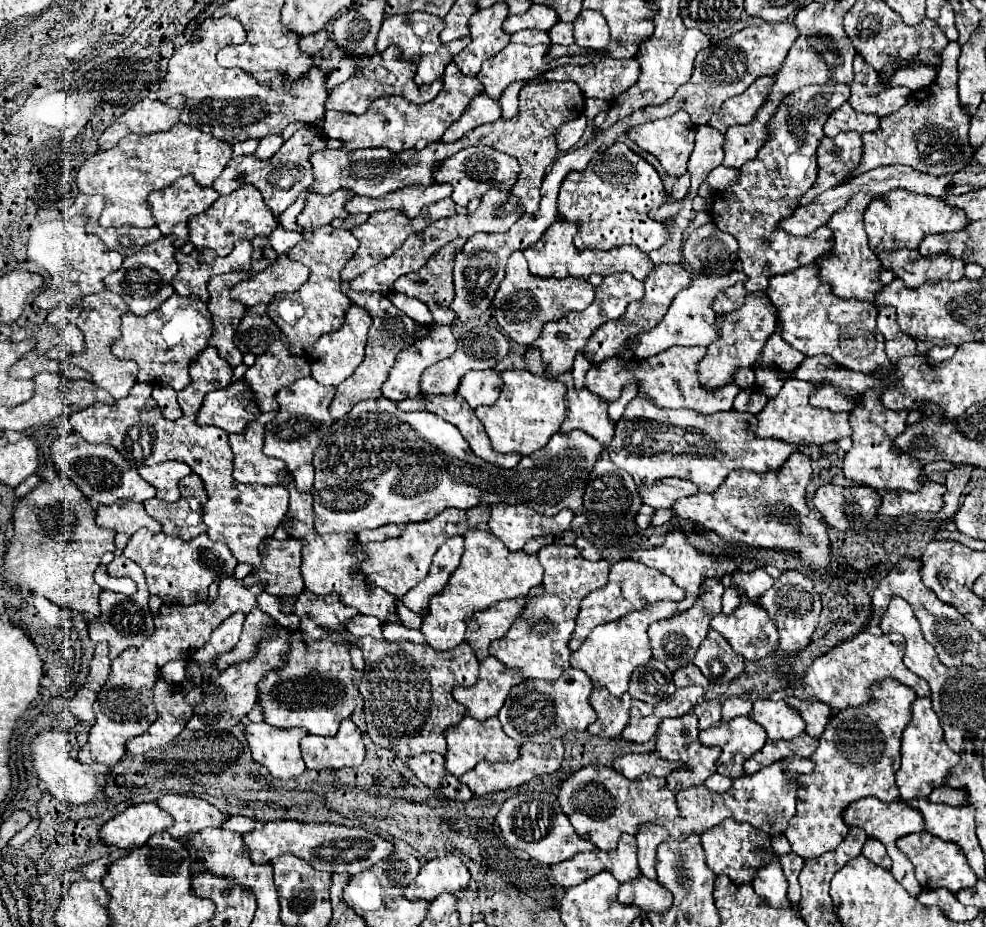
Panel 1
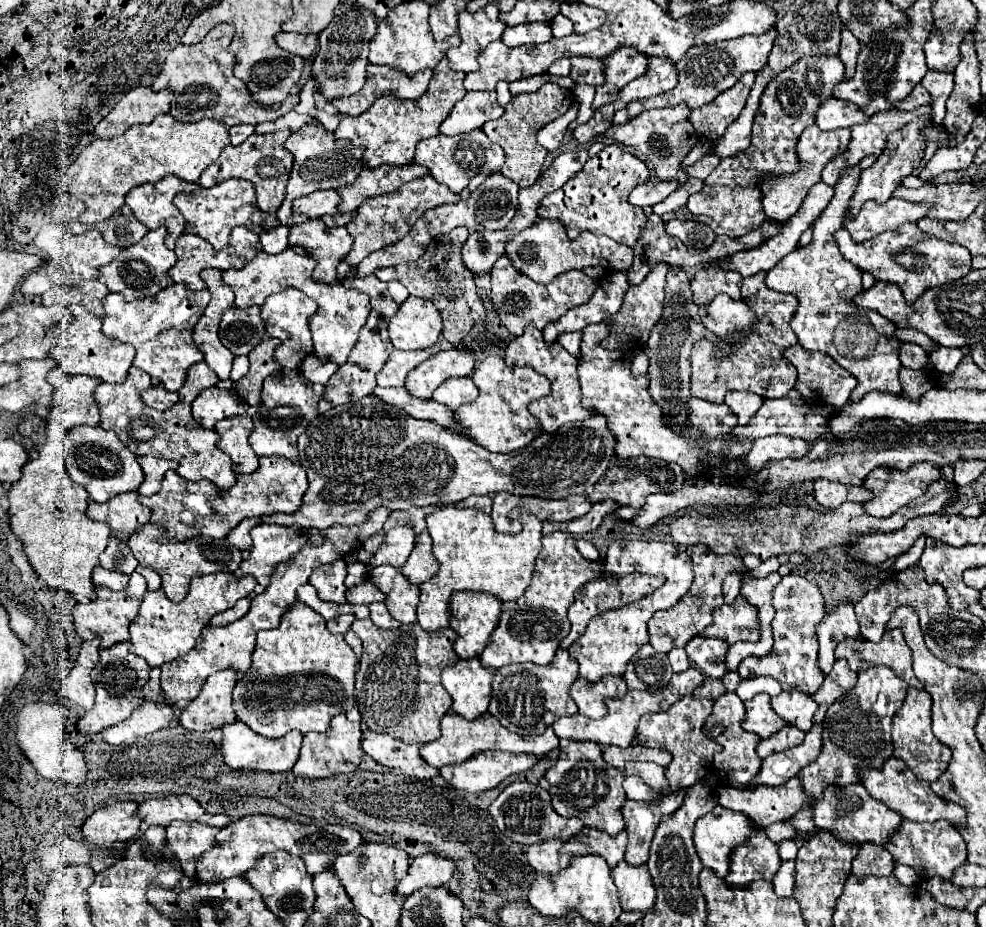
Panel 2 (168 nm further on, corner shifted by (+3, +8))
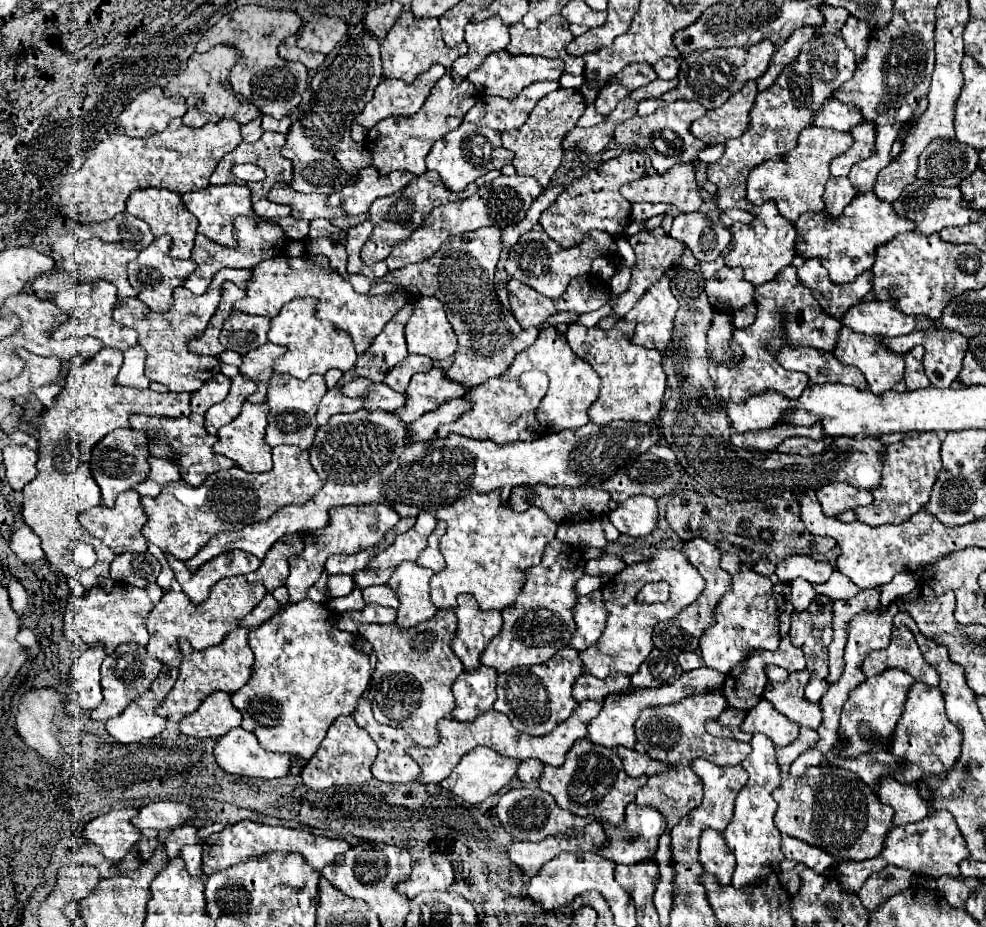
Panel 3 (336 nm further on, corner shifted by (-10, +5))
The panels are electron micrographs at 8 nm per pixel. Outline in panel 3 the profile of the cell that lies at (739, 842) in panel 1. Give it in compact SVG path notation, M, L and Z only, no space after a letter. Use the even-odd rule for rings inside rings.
M708 829L700 837L700 863L706 873L712 873L720 885L730 885L734 859L732 851L728 851L724 843L724 835Z

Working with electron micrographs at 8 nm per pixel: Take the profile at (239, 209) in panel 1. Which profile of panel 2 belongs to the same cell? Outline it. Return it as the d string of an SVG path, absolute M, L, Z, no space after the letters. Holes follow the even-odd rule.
M225 180L213 188L201 188L191 194L179 194L175 196L175 206L185 216L185 232L201 236L217 250L221 250L229 242L229 234L235 226L251 228L255 230L255 234L263 234L279 226L279 220L275 216L259 212L259 206L255 204L255 186L247 180Z

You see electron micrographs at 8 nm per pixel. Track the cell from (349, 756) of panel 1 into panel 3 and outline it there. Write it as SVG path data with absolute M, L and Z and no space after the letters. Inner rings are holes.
M336 717L324 741L320 743L316 755L302 767L300 777L304 785L316 791L328 789L332 785L360 785L372 779L370 765L374 763L374 759L376 759L374 739L364 729L360 729L352 717Z

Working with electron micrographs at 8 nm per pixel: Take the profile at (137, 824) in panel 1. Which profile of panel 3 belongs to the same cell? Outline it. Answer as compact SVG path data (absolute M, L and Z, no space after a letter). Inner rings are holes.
M120 809L92 819L84 829L86 841L96 845L110 861L122 861L140 839L140 831L130 823L136 813L138 809Z

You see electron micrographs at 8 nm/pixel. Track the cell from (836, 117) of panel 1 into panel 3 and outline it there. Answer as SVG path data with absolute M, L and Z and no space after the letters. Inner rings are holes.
M826 99L824 107L820 107L820 111L816 111L812 125L834 129L834 131L850 131L854 125L858 125L862 121L864 119L854 105L840 103L838 99Z

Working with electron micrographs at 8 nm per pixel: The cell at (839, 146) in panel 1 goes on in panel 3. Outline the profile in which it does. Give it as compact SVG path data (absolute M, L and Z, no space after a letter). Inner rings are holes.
M806 127L800 133L796 149L792 149L786 155L780 155L776 159L764 161L762 165L756 165L746 181L746 199L754 205L760 205L764 201L774 201L780 215L794 223L802 213L808 211L820 211L824 209L824 185L830 177L828 165L834 157L848 151L852 145L852 135L842 131L828 131L820 127Z

